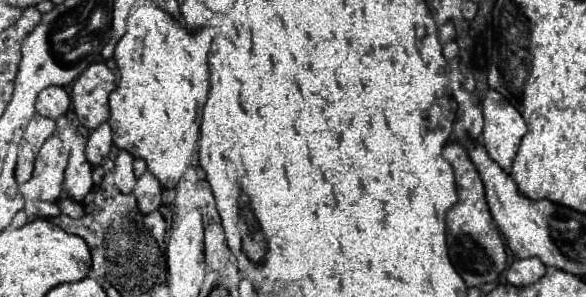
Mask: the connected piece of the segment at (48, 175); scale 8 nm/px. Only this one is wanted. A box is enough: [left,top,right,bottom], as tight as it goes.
[18,133,68,203]

